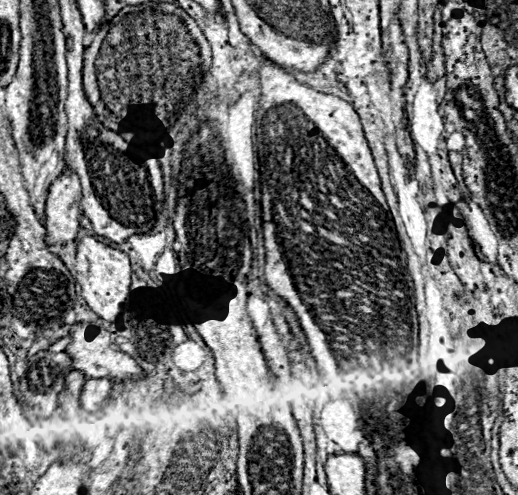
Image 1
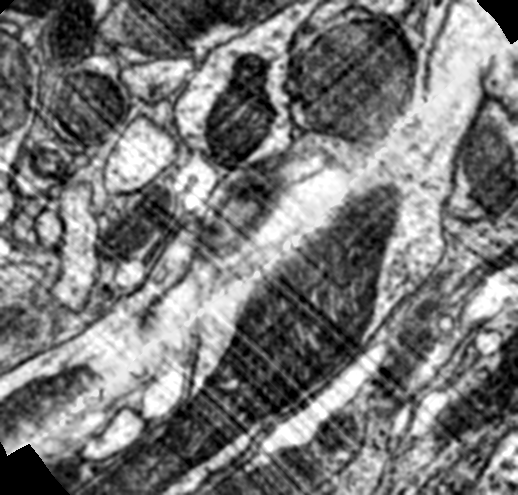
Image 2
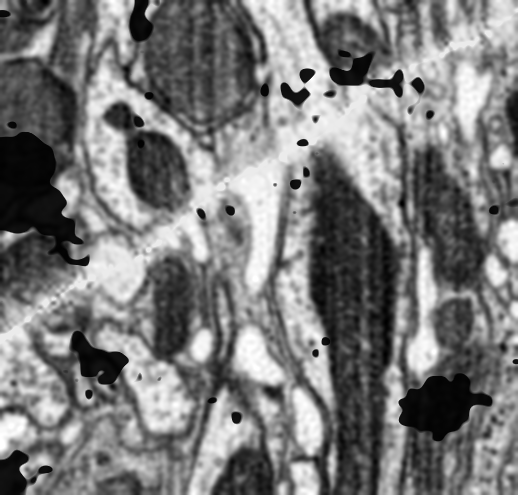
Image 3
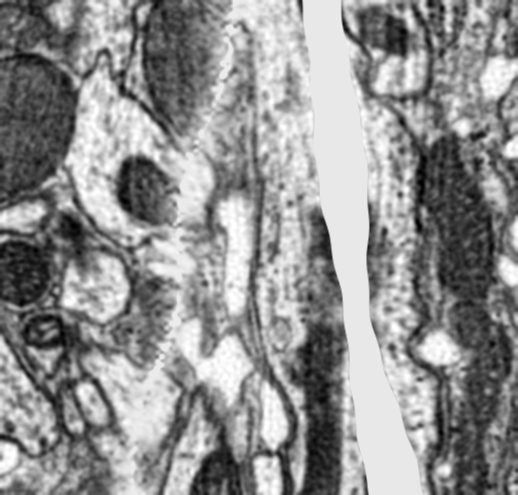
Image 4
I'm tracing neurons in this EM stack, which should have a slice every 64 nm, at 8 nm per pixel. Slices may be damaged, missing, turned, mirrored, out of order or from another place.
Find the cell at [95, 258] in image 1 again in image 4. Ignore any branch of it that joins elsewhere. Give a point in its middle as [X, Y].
[96, 286]

